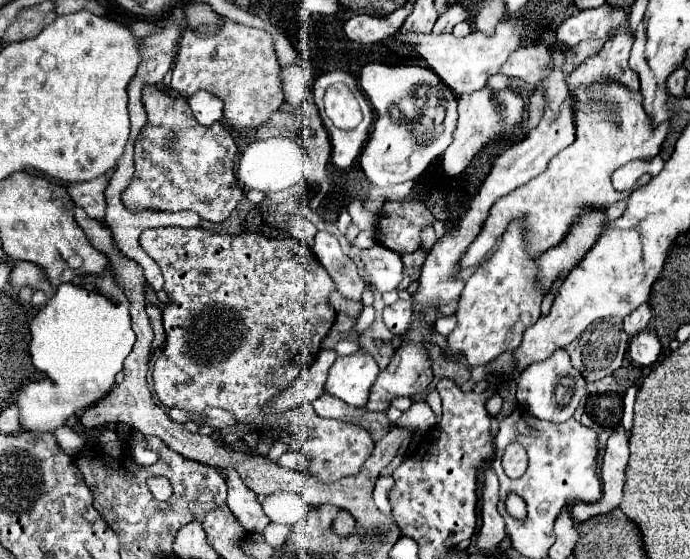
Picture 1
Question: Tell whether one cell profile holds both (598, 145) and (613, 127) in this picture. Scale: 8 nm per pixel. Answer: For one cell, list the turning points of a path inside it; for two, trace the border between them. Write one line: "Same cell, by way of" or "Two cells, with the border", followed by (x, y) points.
Same cell, by way of (609, 139)

